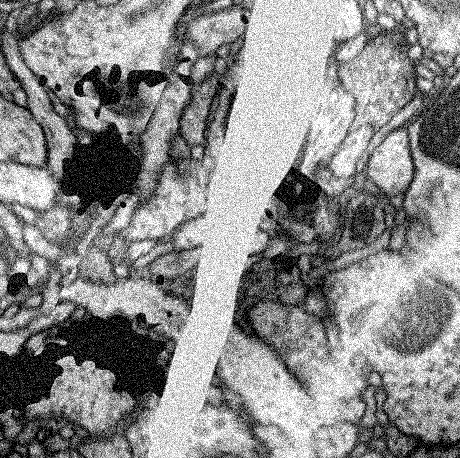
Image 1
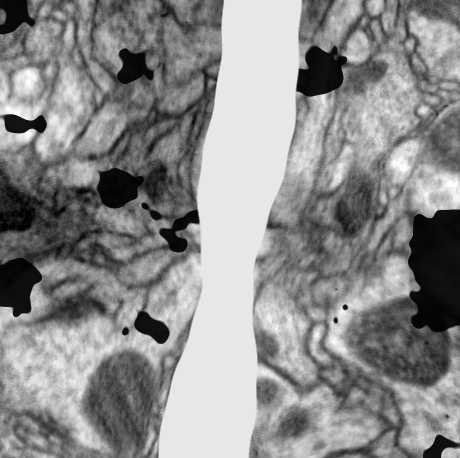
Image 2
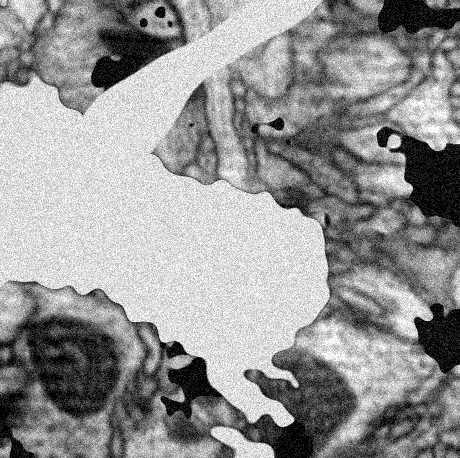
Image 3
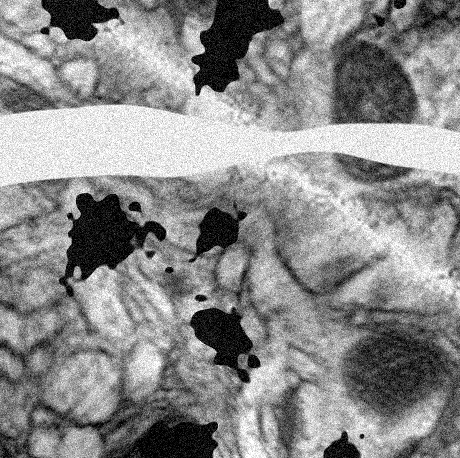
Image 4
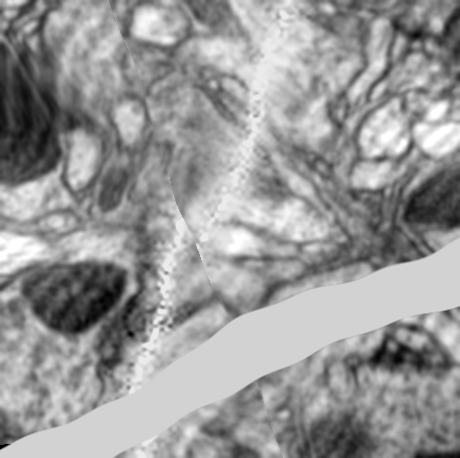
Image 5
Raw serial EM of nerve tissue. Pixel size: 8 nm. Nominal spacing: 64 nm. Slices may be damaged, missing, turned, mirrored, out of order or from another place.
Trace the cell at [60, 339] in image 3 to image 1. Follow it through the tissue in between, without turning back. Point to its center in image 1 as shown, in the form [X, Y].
[441, 369]

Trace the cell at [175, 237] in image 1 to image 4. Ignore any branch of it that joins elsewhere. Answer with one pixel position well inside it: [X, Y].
[231, 269]

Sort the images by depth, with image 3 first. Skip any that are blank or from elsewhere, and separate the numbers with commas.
3, 2, 4, 5, 1

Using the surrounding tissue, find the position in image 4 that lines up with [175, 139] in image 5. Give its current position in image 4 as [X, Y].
[175, 202]

